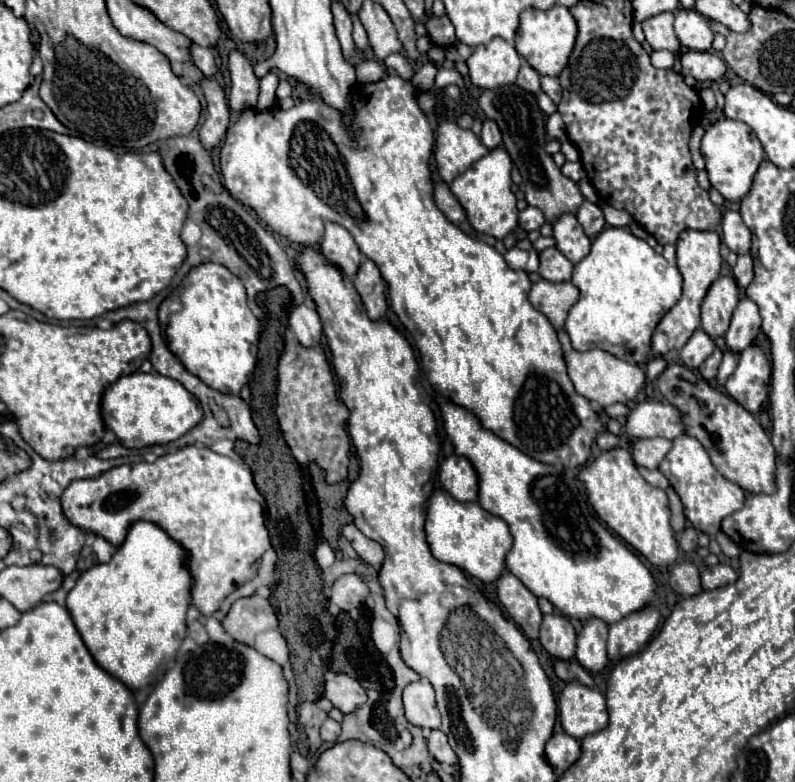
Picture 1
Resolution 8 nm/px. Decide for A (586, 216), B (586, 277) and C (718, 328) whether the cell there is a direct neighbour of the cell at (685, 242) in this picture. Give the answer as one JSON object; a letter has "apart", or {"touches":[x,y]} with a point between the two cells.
{"A":"apart","B":{"touches":[670,309]},"C":{"touches":[703,300]}}

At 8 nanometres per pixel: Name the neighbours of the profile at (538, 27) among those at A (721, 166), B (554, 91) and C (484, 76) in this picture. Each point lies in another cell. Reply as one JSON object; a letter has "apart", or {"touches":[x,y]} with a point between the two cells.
{"A":"apart","B":{"touches":[549,76]},"C":{"touches":[517,51]}}

